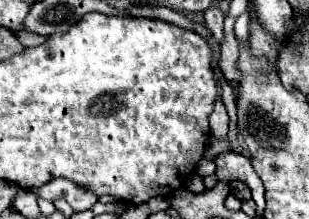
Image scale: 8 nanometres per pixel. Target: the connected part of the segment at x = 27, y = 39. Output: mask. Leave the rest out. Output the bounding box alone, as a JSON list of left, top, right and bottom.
[16,30,46,46]

